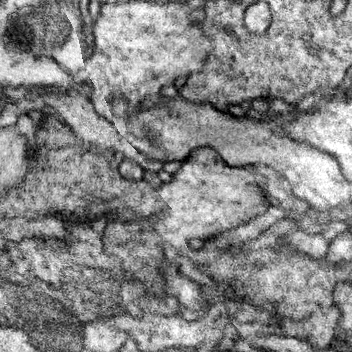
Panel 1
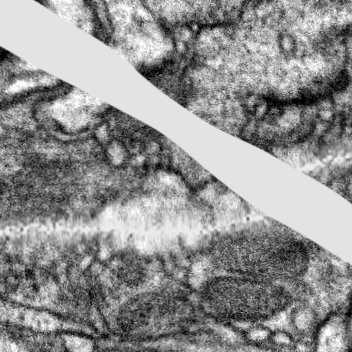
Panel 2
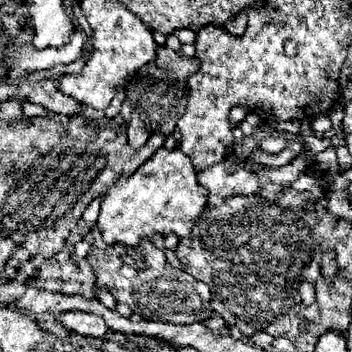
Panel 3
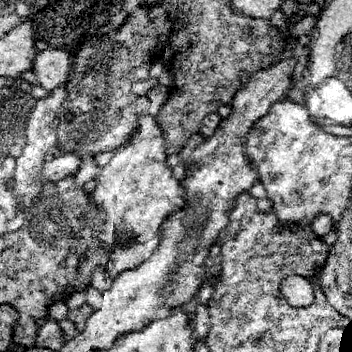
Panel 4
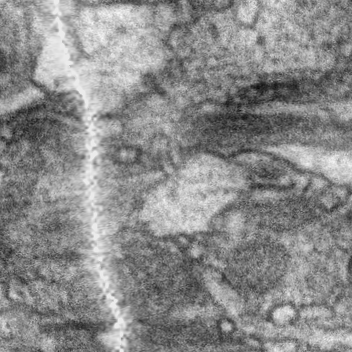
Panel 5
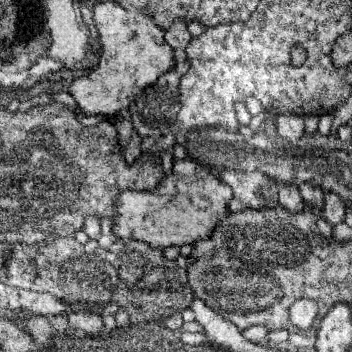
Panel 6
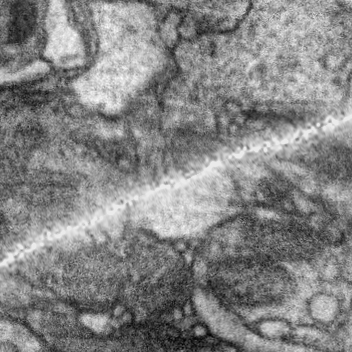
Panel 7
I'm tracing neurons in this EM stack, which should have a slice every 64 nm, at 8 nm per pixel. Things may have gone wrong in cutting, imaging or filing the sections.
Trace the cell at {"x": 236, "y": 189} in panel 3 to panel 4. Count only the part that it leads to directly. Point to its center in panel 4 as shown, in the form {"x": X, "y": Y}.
{"x": 128, "y": 257}

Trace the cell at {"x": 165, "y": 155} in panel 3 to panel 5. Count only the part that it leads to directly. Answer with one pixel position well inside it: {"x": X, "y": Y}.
{"x": 205, "y": 183}

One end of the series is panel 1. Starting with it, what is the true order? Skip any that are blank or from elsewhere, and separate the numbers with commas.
1, 4, 5, 7, 6, 2, 3

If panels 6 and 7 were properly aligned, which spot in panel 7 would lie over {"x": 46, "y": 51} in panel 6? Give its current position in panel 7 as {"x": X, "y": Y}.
{"x": 39, "y": 52}

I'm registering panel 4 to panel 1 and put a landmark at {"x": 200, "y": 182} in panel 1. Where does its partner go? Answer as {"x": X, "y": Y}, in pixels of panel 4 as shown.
{"x": 153, "y": 190}

